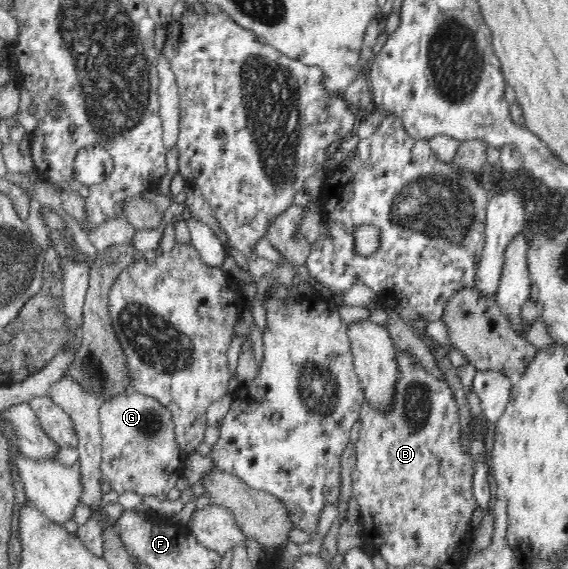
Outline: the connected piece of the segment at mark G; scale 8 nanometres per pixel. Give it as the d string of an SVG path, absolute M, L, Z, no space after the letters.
M121 393L99 403L102 480L122 497L128 492L165 499L179 480L181 447L174 433L173 414L156 398L141 393Z

